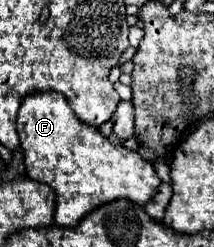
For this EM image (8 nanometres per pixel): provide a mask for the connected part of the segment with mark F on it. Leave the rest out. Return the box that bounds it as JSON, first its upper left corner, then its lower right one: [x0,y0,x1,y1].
[17,91,161,227]

